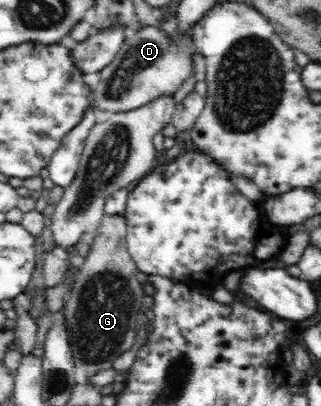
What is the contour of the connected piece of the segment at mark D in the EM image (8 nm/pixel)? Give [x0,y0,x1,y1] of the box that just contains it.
[92,22,196,113]

